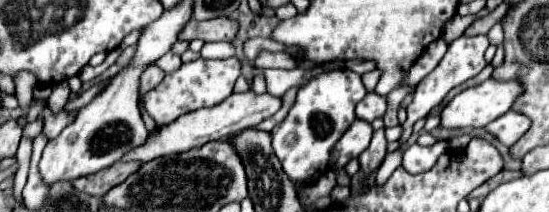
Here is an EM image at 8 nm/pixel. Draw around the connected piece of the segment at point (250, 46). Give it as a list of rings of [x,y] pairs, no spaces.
[[[247,38],[247,40],[245,40],[245,44],[243,44],[245,58],[247,58],[249,62],[253,62],[253,60],[257,58],[257,52],[259,52],[261,48],[265,48],[265,50],[271,50],[271,52],[279,52],[279,50],[281,50],[281,46],[279,46],[279,44],[275,44],[275,42],[271,42],[271,40]]]

